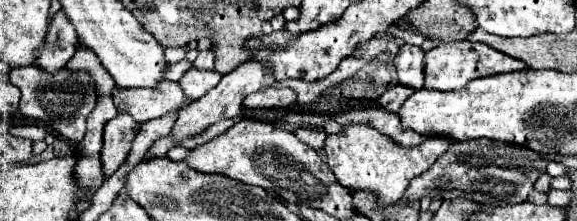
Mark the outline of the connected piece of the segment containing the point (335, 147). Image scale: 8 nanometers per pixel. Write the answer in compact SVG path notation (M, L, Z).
M349 125L345 135L329 135L325 139L325 155L327 165L335 173L335 179L347 187L351 193L355 191L369 191L375 195L377 205L393 205L397 203L411 179L425 173L439 155L447 151L451 145L445 137L425 137L419 147L399 147L387 135L375 131L367 125Z

